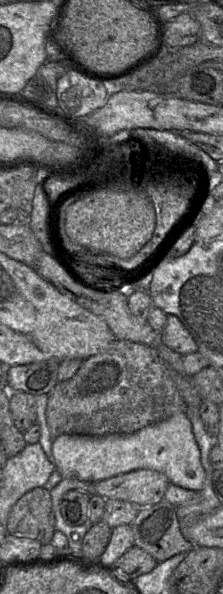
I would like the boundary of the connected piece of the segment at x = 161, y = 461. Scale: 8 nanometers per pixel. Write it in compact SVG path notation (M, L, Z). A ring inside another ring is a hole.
M185 411L174 413L131 434L62 434L53 440L52 454L56 470L63 478L84 482L95 483L133 470L150 469L166 475L170 483L200 491L206 479L192 423Z

